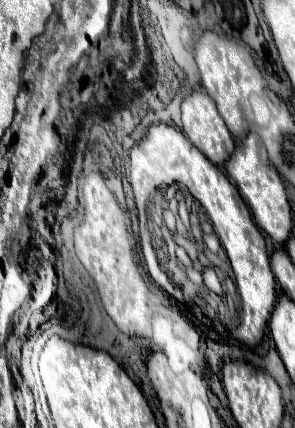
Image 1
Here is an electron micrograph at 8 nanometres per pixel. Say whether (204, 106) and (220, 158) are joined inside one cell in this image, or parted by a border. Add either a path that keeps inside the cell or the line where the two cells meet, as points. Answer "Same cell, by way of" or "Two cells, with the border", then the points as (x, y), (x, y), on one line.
Same cell, by way of (212, 153)

